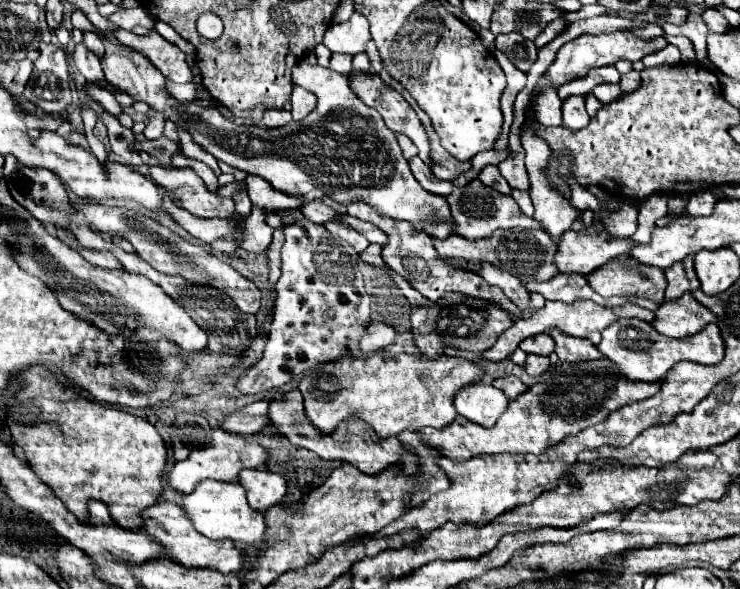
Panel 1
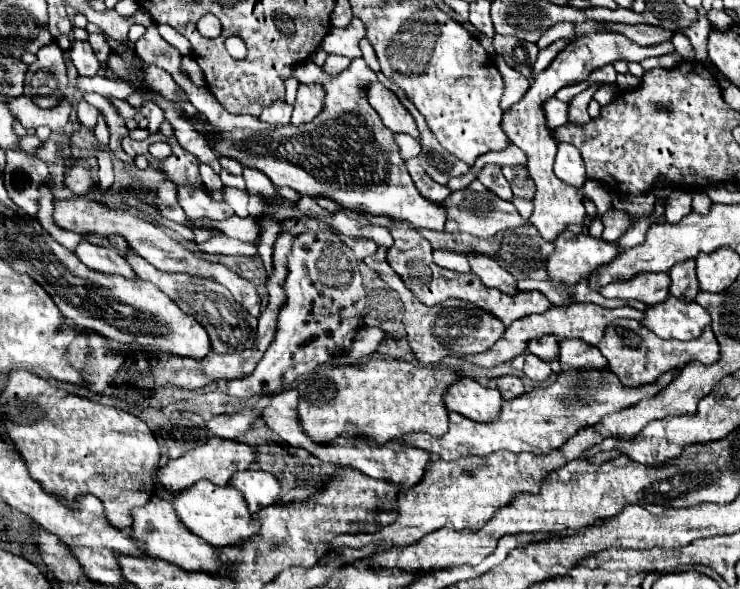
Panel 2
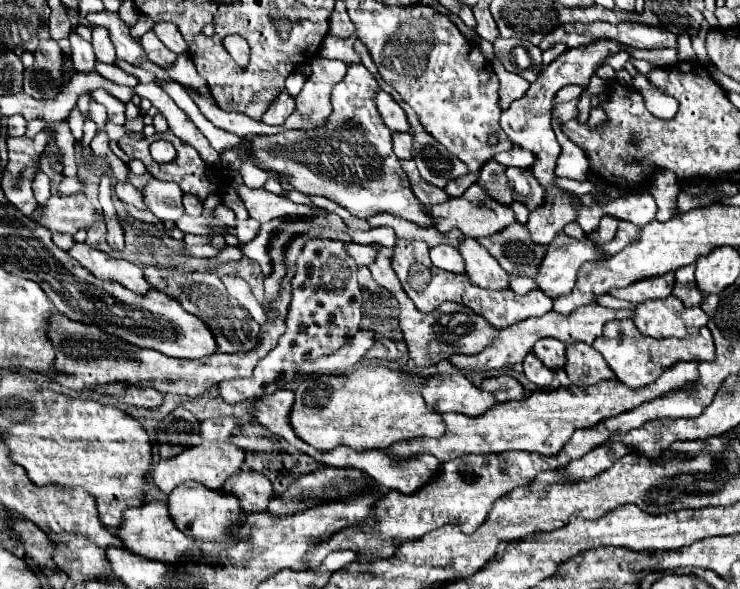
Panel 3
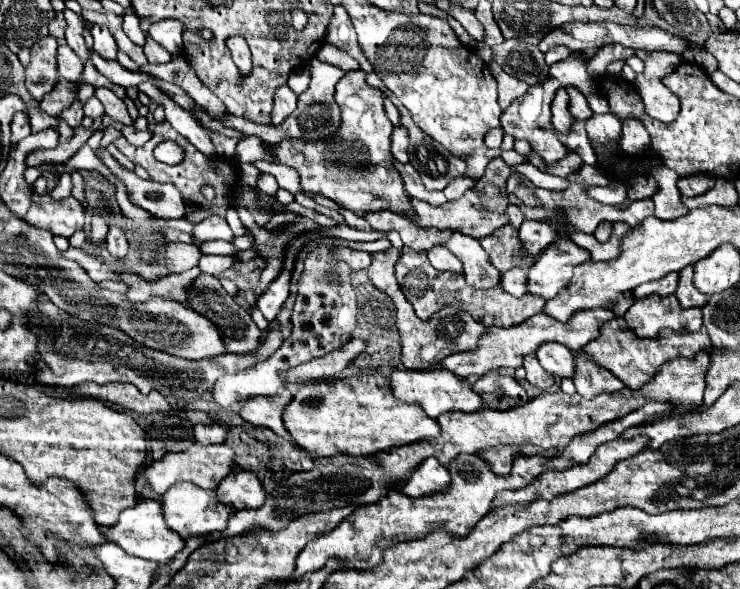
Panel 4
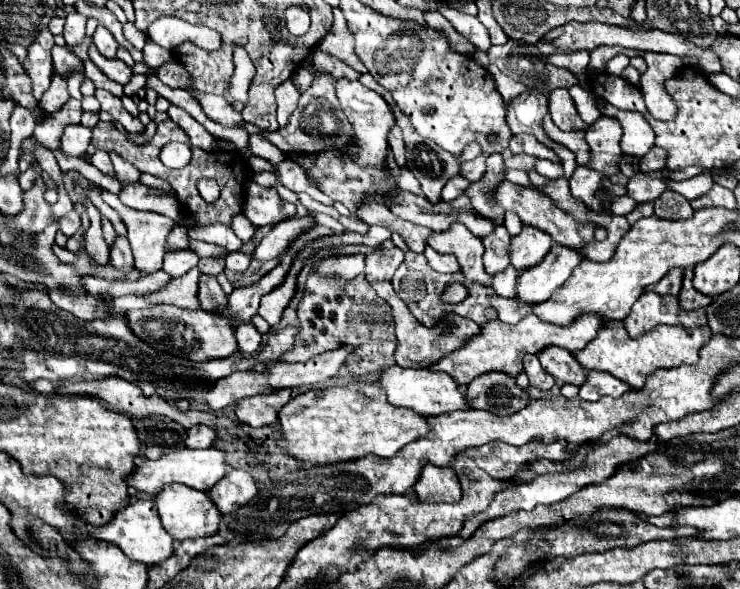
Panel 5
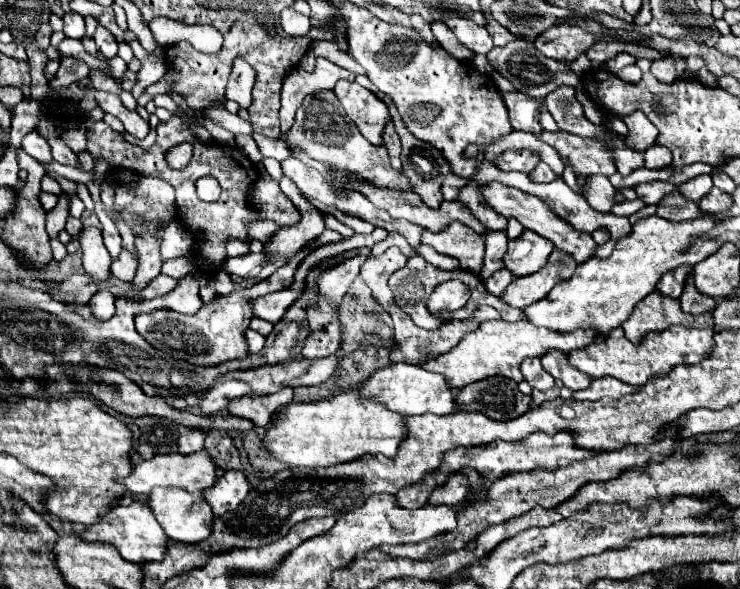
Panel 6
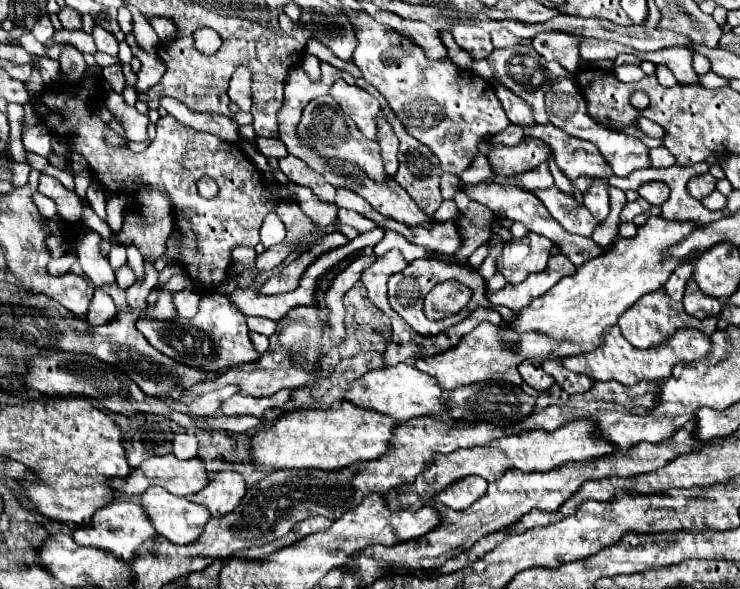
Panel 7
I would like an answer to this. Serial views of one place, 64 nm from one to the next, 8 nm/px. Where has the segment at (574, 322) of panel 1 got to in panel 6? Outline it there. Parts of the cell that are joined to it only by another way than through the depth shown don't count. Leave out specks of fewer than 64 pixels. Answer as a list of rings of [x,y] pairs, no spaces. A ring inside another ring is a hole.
[[[488,320],[488,322],[482,322],[476,332],[464,336],[464,340],[456,348],[452,348],[450,352],[446,352],[438,358],[424,362],[422,368],[428,372],[444,374],[448,384],[452,384],[452,388],[462,388],[462,386],[468,386],[476,380],[488,378],[488,376],[504,376],[504,378],[520,382],[522,380],[520,364],[524,358],[528,358],[528,356],[540,358],[550,348],[560,348],[564,352],[570,352],[576,348],[586,348],[592,340],[594,340],[592,328],[584,328],[584,330],[578,328],[576,332],[560,334],[560,332],[552,332],[548,328],[532,326],[530,320],[520,320],[514,324],[504,322],[504,320]]]

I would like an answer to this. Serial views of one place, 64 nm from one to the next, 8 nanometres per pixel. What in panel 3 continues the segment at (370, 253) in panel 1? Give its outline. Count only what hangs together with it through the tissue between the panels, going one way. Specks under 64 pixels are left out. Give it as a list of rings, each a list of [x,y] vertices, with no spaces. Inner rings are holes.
[[[380,248],[380,254],[376,256],[376,260],[368,268],[370,268],[374,280],[380,286],[384,286],[398,300],[398,304],[400,304],[400,328],[404,332],[404,340],[406,340],[406,346],[410,350],[410,358],[416,362],[418,368],[438,364],[440,360],[446,360],[454,354],[478,354],[484,348],[488,348],[492,344],[492,340],[496,340],[500,330],[492,328],[492,324],[488,324],[488,320],[482,320],[480,314],[472,312],[464,304],[444,302],[444,304],[440,304],[440,308],[436,308],[428,314],[420,312],[412,304],[412,300],[408,298],[404,288],[400,288],[400,280],[390,266],[390,256],[392,256],[392,248]]]

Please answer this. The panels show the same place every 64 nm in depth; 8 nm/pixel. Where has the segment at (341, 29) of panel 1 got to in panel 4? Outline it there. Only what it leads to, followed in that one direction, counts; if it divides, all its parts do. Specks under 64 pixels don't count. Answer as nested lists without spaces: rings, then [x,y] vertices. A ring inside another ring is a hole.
[[[324,42],[324,44],[320,46],[320,50],[318,50],[316,56],[318,56],[322,62],[340,66],[340,68],[346,70],[346,72],[358,68],[358,62],[356,62],[348,52],[344,52],[342,48],[338,48],[338,46],[334,46],[334,44],[328,44],[328,42]]]

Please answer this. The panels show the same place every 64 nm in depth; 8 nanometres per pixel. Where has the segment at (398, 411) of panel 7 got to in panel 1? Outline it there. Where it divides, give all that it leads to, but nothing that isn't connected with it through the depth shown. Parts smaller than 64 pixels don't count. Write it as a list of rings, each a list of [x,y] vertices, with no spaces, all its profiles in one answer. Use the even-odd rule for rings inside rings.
[[[484,382],[462,388],[454,398],[454,406],[460,416],[486,428],[496,424],[496,420],[508,410],[508,404],[510,400],[504,392]]]

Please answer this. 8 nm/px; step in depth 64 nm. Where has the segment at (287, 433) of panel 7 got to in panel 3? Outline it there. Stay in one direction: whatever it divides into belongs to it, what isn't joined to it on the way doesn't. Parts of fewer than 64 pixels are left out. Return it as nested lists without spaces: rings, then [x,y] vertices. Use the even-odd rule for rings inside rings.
[[[364,364],[350,374],[320,376],[306,380],[296,388],[296,402],[292,406],[290,424],[296,434],[320,452],[328,452],[340,444],[354,450],[388,448],[398,440],[432,436],[440,438],[446,424],[440,412],[428,410],[426,400],[420,396],[424,376],[384,364]],[[412,378],[412,392],[406,392],[406,382]]]

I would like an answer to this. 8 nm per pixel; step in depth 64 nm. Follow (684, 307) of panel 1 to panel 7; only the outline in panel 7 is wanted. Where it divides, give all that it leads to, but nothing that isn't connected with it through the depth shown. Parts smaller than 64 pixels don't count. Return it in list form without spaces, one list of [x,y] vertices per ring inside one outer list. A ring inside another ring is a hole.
[[[656,290],[652,294],[642,296],[628,312],[624,312],[624,316],[618,320],[618,326],[624,334],[624,338],[636,346],[636,348],[648,348],[652,344],[658,344],[660,340],[668,338],[676,328],[698,328],[706,334],[712,334],[716,330],[716,316],[710,316],[708,320],[696,320],[694,316],[688,316],[682,308],[680,302],[672,300],[664,290]]]

